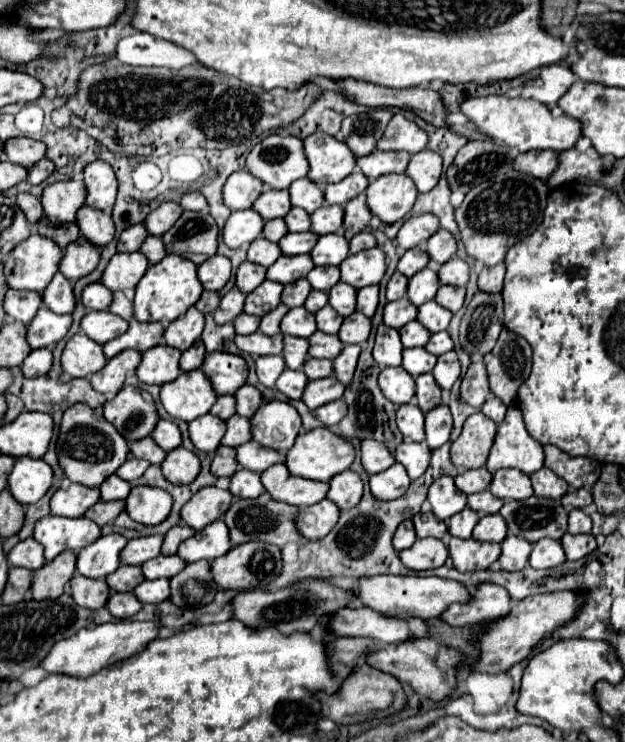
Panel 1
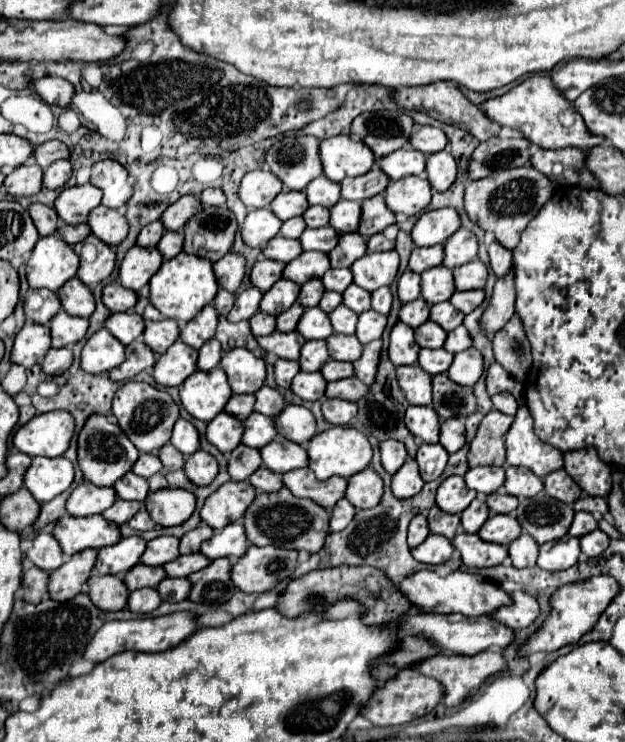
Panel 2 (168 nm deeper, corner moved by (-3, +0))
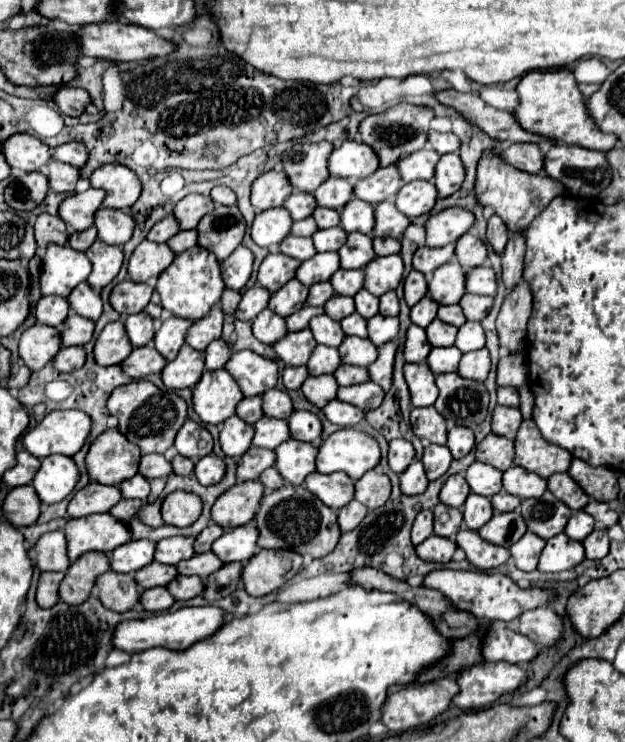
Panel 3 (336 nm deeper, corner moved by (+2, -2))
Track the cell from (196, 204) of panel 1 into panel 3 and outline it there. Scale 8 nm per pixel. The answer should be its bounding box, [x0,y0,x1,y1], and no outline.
[210,186,236,206]

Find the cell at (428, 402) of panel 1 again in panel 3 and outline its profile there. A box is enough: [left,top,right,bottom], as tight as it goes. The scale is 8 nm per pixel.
[434,374,488,428]

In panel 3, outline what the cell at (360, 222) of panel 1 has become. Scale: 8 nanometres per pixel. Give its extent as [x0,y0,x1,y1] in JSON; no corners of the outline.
[374,200,410,238]

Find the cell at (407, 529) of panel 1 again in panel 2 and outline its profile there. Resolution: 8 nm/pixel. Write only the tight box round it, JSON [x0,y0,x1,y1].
[407,514,429,548]

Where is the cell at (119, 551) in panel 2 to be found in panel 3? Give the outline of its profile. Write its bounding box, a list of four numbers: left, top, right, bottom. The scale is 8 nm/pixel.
[110,540,156,572]

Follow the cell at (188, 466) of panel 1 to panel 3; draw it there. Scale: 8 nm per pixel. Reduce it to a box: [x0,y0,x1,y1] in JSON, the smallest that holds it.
[194,454,226,486]

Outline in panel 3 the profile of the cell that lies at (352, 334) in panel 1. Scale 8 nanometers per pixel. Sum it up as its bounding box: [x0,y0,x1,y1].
[368,316,400,346]

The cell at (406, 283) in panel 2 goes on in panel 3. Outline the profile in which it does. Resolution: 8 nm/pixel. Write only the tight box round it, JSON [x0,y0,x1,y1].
[404,270,428,306]

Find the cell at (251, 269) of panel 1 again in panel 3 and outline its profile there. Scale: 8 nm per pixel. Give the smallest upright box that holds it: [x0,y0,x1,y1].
[258,254,302,292]

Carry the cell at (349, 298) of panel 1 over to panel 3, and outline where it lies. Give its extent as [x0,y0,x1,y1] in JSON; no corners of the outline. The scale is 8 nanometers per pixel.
[354,290,380,318]

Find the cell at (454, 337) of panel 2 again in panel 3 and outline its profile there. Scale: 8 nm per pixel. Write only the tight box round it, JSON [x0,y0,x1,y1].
[456,322,486,352]

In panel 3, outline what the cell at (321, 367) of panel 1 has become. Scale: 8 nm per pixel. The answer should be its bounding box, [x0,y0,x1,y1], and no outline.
[334,366,370,386]

